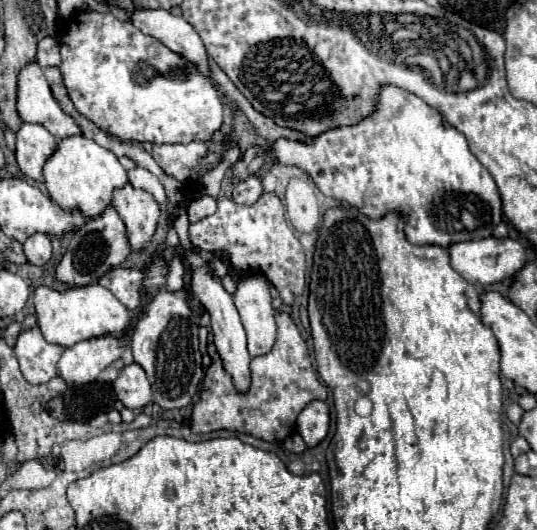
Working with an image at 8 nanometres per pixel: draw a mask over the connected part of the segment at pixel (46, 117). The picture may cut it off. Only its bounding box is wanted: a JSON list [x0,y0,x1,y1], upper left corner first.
[17,62,83,140]

